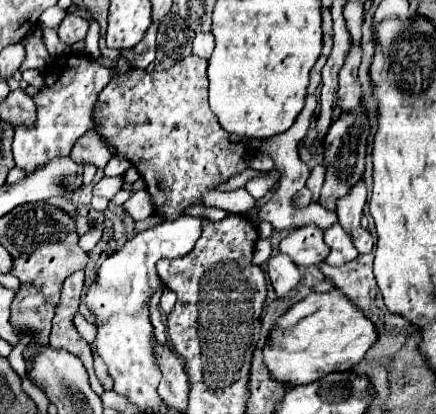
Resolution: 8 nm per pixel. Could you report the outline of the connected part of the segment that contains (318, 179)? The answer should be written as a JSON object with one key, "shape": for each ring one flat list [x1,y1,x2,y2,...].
{"shape":[[317,165,310,173,306,187,312,193,312,201,317,202,320,197,321,188,325,179,325,168,321,165]]}

